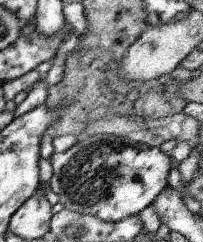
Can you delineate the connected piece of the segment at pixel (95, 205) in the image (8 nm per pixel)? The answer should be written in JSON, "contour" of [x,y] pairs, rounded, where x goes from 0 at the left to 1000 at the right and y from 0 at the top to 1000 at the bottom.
{"contour":[[[517,558],[399,566],[310,632],[246,640],[246,781],[350,872],[453,888],[522,917],[670,893],[823,773],[823,715],[857,690],[828,632],[778,607],[616,591],[616,566],[522,574]]]}

